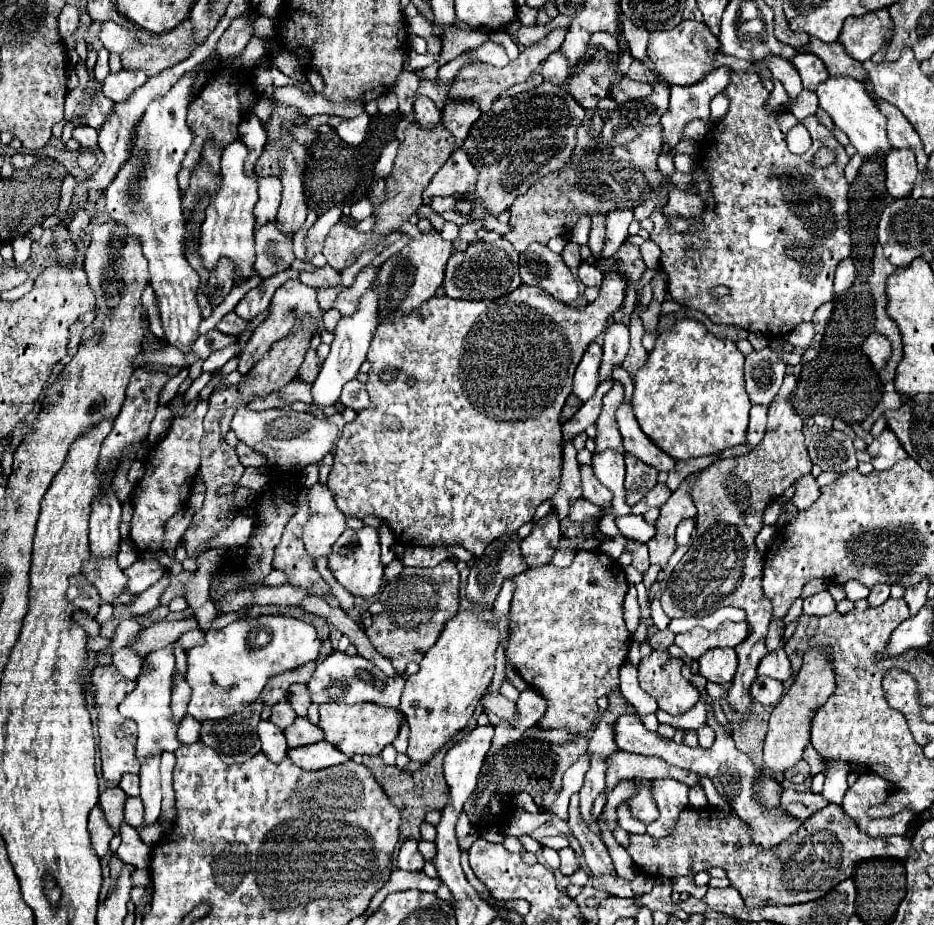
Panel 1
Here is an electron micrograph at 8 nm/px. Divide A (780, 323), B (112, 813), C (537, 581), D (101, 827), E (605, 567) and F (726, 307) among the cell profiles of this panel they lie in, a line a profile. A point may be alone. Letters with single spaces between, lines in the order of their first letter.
A F
B
C E
D

